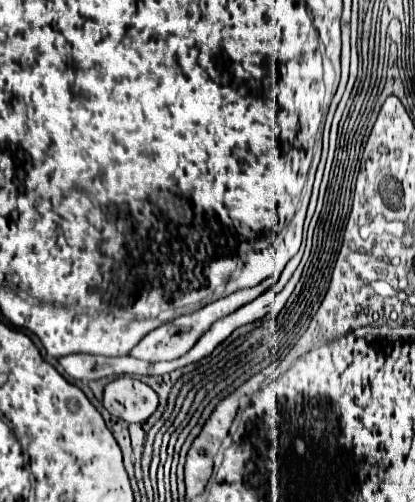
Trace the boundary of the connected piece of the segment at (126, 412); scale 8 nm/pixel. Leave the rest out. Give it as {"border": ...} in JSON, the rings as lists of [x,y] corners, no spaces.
{"border":[[[118,377],[104,387],[102,405],[126,423],[140,423],[156,411],[158,395],[140,379]]]}

